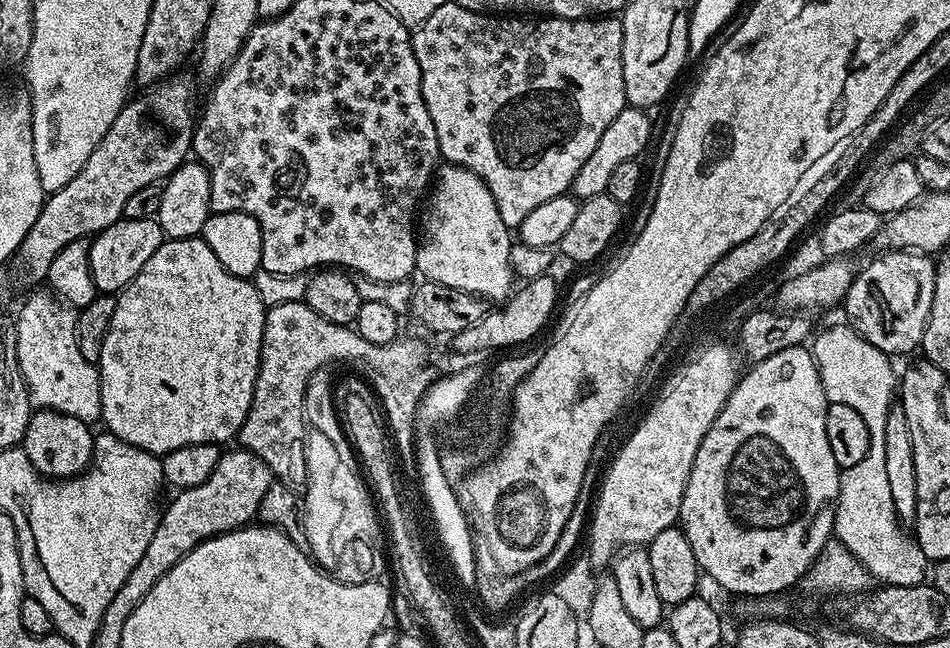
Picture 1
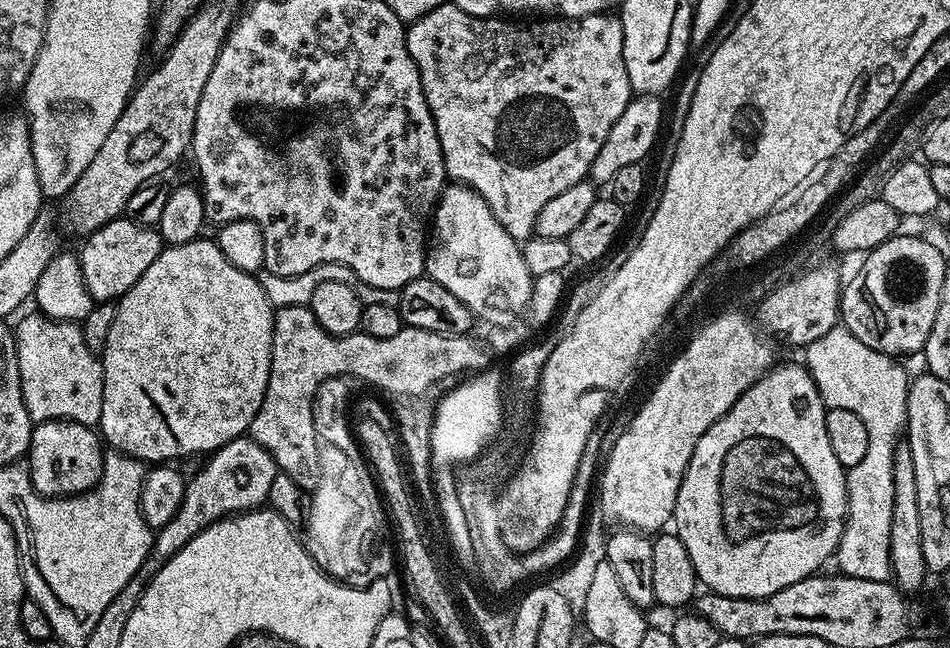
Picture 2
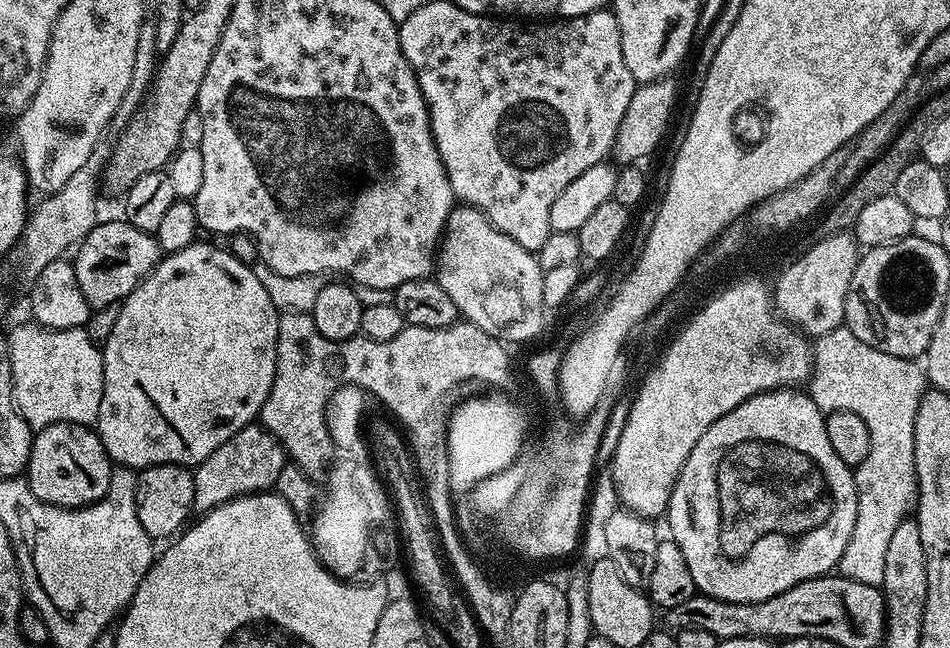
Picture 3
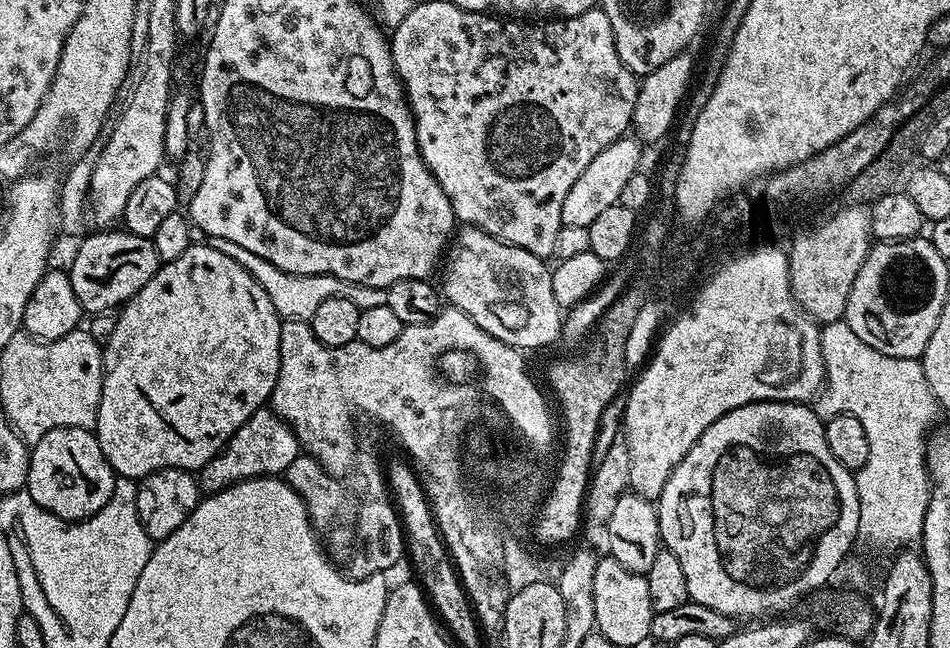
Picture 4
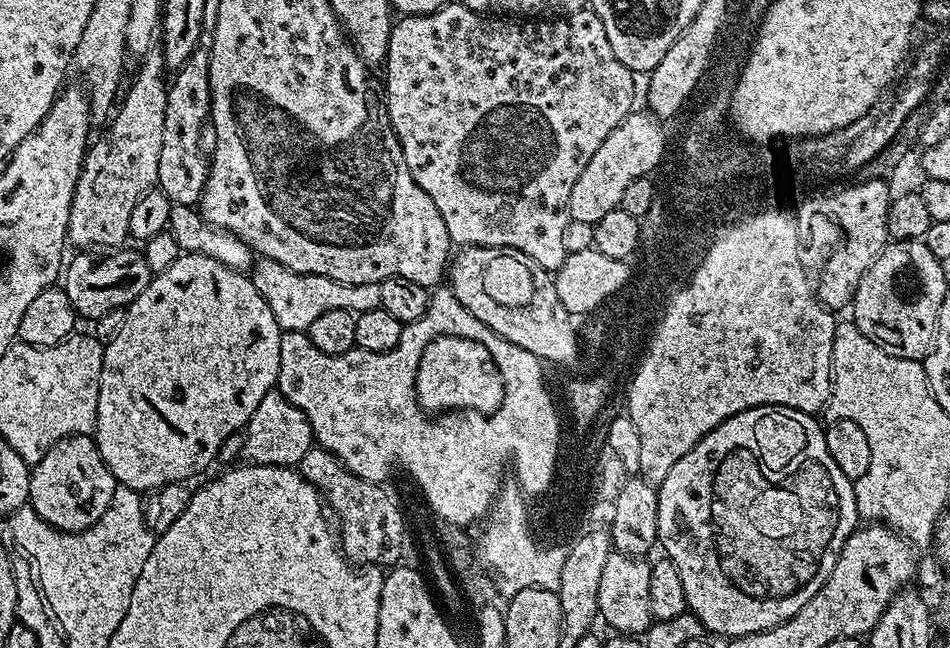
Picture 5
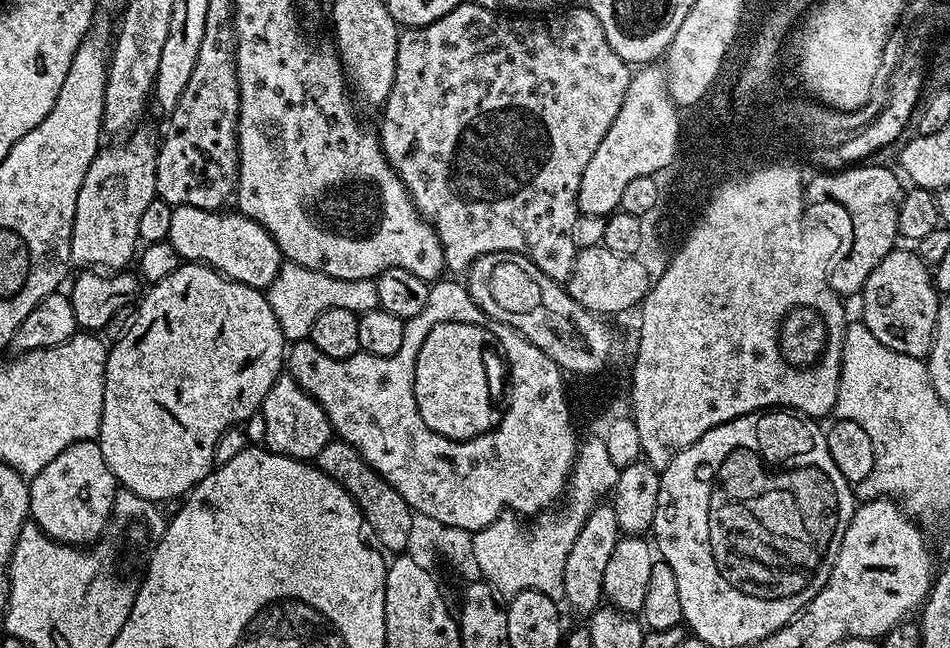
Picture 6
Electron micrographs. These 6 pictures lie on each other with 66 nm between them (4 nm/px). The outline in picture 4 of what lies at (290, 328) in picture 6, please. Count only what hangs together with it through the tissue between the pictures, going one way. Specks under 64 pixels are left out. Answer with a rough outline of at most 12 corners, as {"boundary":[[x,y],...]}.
{"boundary":[[229,239],[204,242],[238,261],[283,319],[310,320],[330,297],[361,309],[387,289],[330,275],[290,275]]}

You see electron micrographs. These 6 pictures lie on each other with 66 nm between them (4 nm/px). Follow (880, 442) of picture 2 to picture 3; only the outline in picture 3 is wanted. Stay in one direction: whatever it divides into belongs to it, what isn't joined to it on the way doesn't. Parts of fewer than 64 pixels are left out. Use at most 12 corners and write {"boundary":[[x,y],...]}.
{"boundary":[[846,326],[815,337],[806,388],[870,430],[839,575],[882,585],[918,496],[915,359]]}

